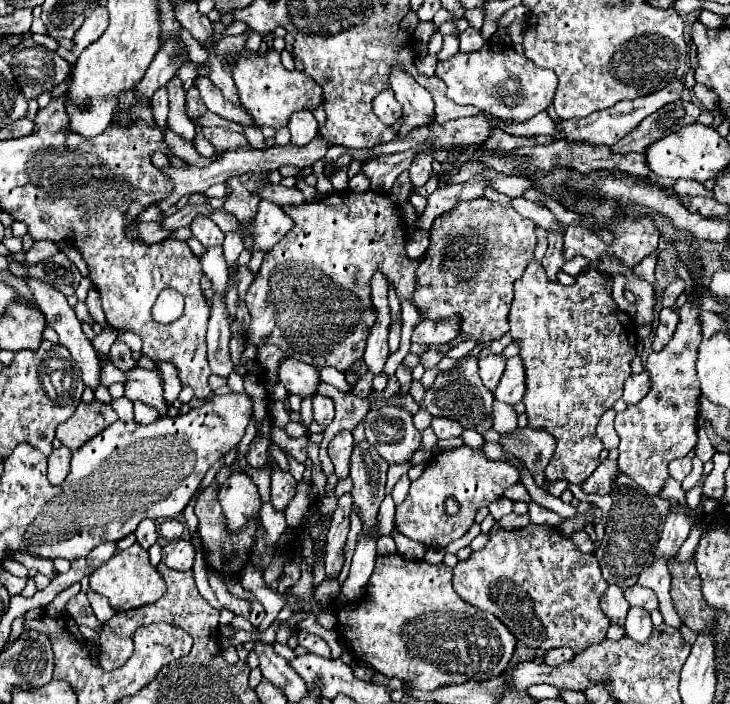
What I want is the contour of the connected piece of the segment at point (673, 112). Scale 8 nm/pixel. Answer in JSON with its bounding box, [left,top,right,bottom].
[611,101,701,153]

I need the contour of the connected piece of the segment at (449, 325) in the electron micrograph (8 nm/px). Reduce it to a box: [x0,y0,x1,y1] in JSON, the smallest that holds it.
[411,315,461,345]

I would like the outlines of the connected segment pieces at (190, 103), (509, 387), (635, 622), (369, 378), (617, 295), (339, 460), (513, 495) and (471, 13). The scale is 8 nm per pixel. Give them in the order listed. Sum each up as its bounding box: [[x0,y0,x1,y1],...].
[[187,87,207,119],[493,355,525,405],[625,607,653,643],[352,371,373,398],[612,275,628,311],[329,431,353,479],[503,481,531,503],[465,9,483,29]]

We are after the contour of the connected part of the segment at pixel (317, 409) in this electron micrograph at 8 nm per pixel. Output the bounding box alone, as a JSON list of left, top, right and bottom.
[313,395,335,427]

